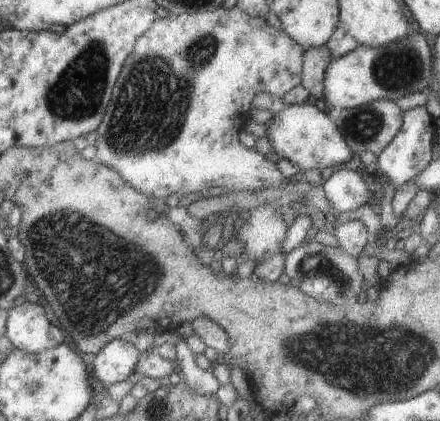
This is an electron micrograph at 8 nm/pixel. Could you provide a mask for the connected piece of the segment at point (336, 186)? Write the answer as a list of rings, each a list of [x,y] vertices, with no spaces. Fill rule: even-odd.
[[[346,168],[334,172],[323,186],[336,215],[368,204],[372,191],[379,195],[370,178],[362,172]]]

